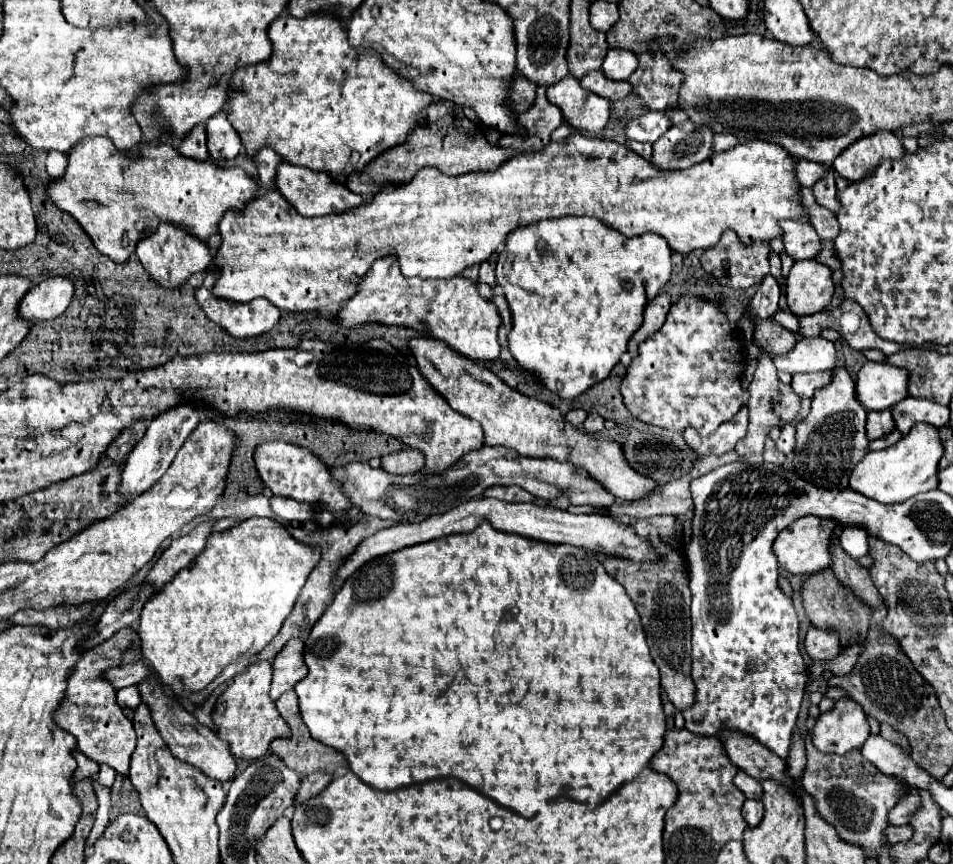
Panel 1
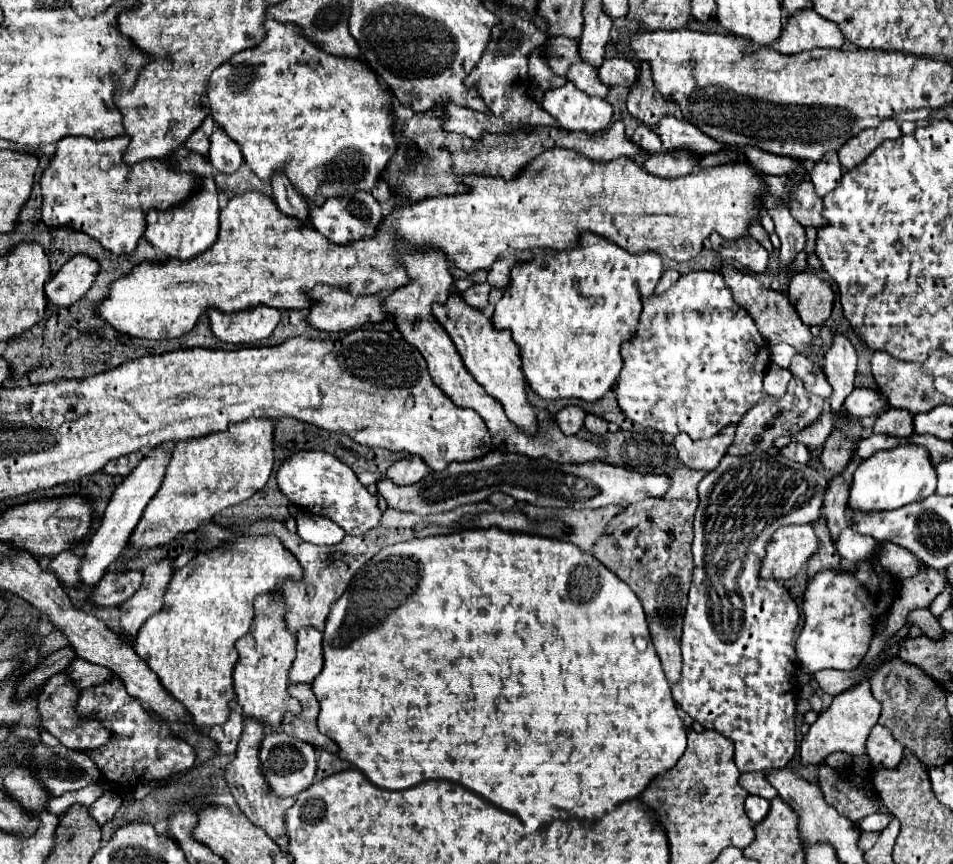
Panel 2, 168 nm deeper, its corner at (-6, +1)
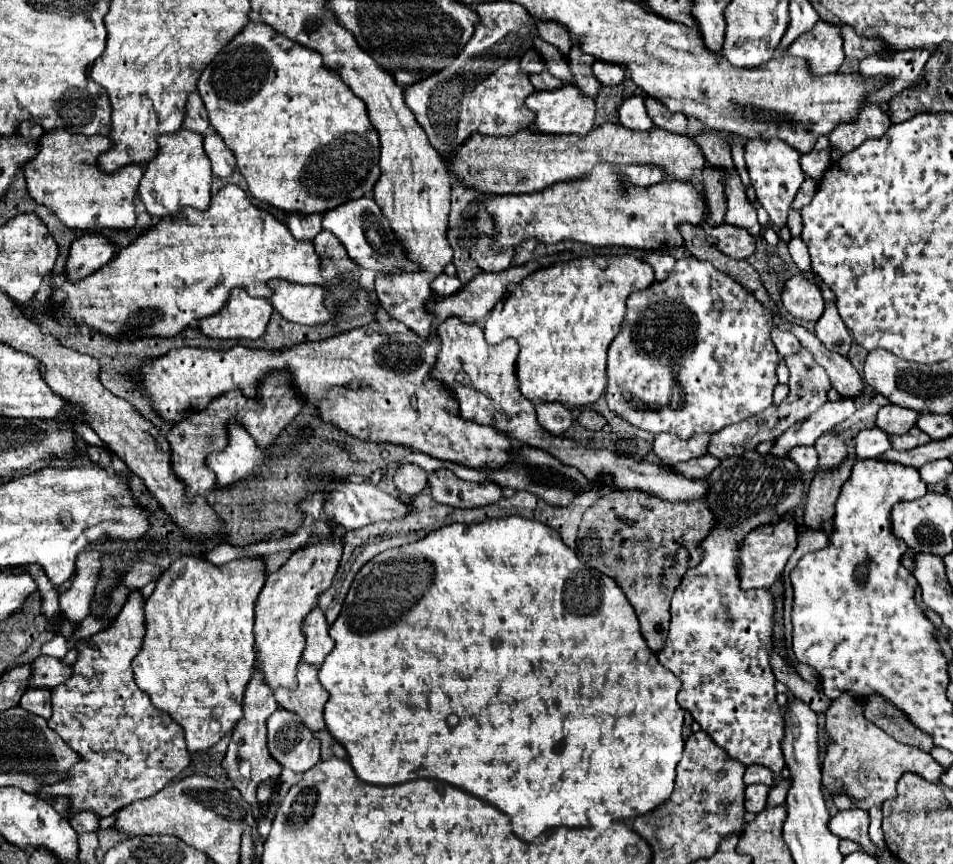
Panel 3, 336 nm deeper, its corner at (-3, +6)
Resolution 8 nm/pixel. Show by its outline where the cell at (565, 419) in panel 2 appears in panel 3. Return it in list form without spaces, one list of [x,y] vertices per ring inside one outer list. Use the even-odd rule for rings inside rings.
[[[542,403],[536,407],[536,413],[538,413],[538,423],[554,435],[564,433],[574,421],[572,409],[564,407],[562,403]]]

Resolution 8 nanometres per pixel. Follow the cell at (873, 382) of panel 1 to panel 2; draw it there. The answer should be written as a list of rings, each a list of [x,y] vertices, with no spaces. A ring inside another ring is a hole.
[[[855,388],[843,402],[841,414],[853,416],[853,418],[863,418],[863,416],[879,414],[883,408],[887,408],[887,404],[885,404],[885,396],[879,390]]]

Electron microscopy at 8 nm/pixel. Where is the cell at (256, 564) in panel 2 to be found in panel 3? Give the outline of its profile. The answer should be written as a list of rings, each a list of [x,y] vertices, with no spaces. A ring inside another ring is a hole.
[[[182,555],[178,557],[158,579],[154,593],[148,597],[146,601],[146,635],[142,641],[142,649],[140,653],[132,659],[132,671],[134,671],[134,681],[138,687],[142,687],[142,691],[148,693],[152,705],[160,711],[166,711],[182,729],[186,735],[186,745],[190,749],[190,753],[196,751],[206,751],[210,749],[214,743],[218,743],[228,731],[232,731],[232,727],[242,719],[242,697],[244,697],[244,689],[246,683],[252,677],[254,671],[254,601],[264,585],[264,577],[266,577],[266,569],[260,557],[242,557],[224,565],[214,565],[210,563],[206,557],[198,557],[198,555]]]

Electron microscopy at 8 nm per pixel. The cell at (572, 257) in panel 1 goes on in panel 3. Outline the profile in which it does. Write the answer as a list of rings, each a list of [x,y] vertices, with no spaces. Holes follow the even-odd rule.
[[[592,255],[574,257],[570,261],[558,261],[534,271],[520,283],[510,283],[506,295],[490,311],[484,335],[490,345],[514,337],[520,343],[520,355],[516,361],[516,373],[520,391],[526,399],[570,403],[570,407],[594,403],[606,389],[606,353],[620,331],[626,299],[634,289],[646,289],[654,283],[654,271],[642,259],[632,255]]]

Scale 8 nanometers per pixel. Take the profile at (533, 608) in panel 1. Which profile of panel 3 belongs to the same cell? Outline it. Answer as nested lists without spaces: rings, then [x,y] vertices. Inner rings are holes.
[[[504,517],[504,519],[494,519],[494,521],[482,521],[482,523],[474,523],[474,525],[450,525],[450,527],[440,527],[438,531],[432,531],[430,535],[426,535],[424,539],[420,541],[414,541],[410,545],[402,545],[402,547],[396,547],[396,549],[388,549],[376,557],[372,557],[354,577],[352,585],[350,585],[350,591],[346,595],[346,601],[342,605],[342,611],[338,615],[338,619],[330,625],[330,637],[336,641],[332,653],[326,657],[324,665],[320,667],[318,671],[318,679],[320,679],[320,685],[328,691],[328,703],[326,703],[326,709],[324,709],[324,721],[326,721],[326,727],[330,731],[330,735],[348,751],[348,759],[356,771],[356,775],[366,781],[366,783],[372,783],[372,785],[396,785],[396,783],[402,783],[402,781],[412,781],[412,779],[438,779],[438,781],[446,781],[458,789],[464,789],[466,793],[498,807],[502,813],[506,813],[510,817],[510,823],[512,823],[512,831],[524,839],[524,841],[532,841],[536,835],[544,833],[546,829],[552,829],[552,827],[560,827],[560,825],[566,825],[566,827],[586,827],[590,823],[592,817],[596,815],[610,815],[614,819],[630,819],[630,817],[636,817],[636,815],[644,815],[648,811],[652,811],[658,803],[666,801],[674,789],[674,769],[678,765],[678,761],[682,759],[684,739],[682,737],[682,728],[684,725],[684,714],[685,710],[678,707],[676,703],[676,695],[680,691],[680,679],[674,677],[674,673],[666,671],[660,663],[658,663],[658,657],[650,651],[650,647],[646,645],[644,637],[642,637],[642,631],[640,631],[640,623],[638,623],[638,617],[634,613],[634,607],[630,605],[630,601],[626,599],[626,595],[620,591],[618,583],[614,579],[610,579],[608,575],[596,571],[596,569],[590,569],[586,567],[584,561],[578,559],[576,551],[570,549],[568,545],[564,545],[564,541],[560,539],[560,535],[546,527],[544,523],[538,523],[538,521],[532,521],[532,519],[524,519],[524,517]],[[448,715],[458,715],[458,725],[456,727],[450,727],[448,725]]]

